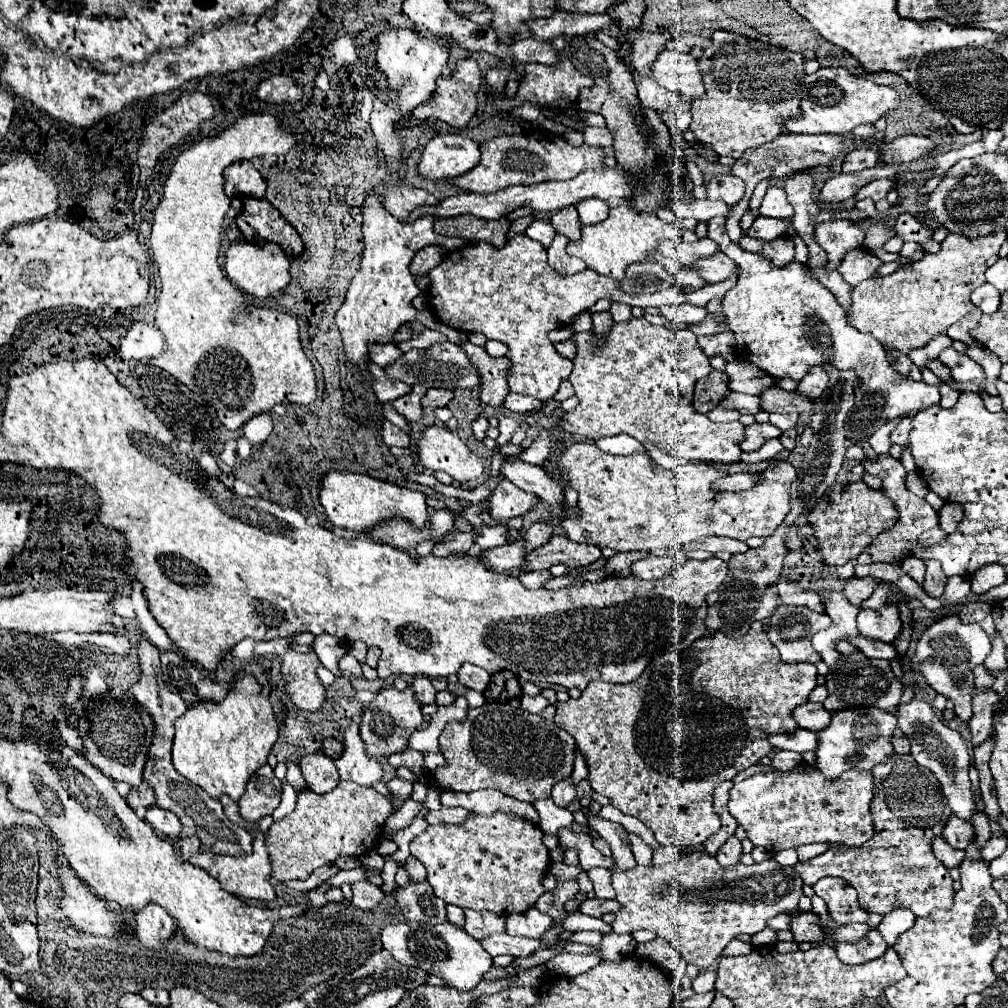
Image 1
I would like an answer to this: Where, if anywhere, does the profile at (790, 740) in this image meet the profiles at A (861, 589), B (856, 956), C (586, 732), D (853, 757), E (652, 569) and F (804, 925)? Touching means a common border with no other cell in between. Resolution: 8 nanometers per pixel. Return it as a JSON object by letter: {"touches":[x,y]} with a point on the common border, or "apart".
{"A":"apart","B":"apart","C":{"touches":[778,734]},"D":{"touches":[817,743]},"E":"apart","F":"apart"}

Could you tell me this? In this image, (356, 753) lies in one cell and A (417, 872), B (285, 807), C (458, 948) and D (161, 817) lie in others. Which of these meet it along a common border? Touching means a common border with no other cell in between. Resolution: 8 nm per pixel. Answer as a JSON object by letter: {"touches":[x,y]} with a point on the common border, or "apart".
{"A":"apart","B":"apart","C":"apart","D":"apart"}

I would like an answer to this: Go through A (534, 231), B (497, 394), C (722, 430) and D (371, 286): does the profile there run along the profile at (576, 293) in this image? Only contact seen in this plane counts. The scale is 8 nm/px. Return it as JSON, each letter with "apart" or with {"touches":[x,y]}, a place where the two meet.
{"A":{"touches":[536,240]},"B":{"touches":[508,373]},"C":{"touches":[572,368]},"D":{"touches":[445,324]}}

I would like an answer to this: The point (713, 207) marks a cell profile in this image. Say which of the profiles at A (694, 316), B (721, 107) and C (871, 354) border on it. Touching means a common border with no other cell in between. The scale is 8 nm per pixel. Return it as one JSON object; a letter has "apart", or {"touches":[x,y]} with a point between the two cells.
{"A":"apart","B":"apart","C":{"touches":[715,217]}}

